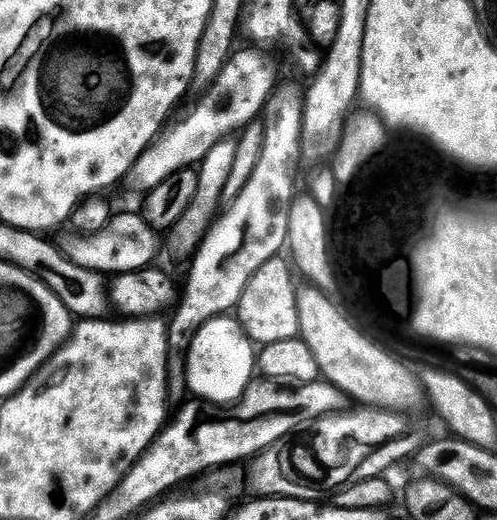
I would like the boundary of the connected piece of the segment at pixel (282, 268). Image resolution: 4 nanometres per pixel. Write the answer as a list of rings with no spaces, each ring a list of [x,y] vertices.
[[[285,255],[267,259],[267,263],[263,263],[263,267],[251,275],[241,296],[239,320],[250,339],[258,346],[280,343],[282,339],[291,339],[300,334],[301,299],[297,279],[294,262]]]

